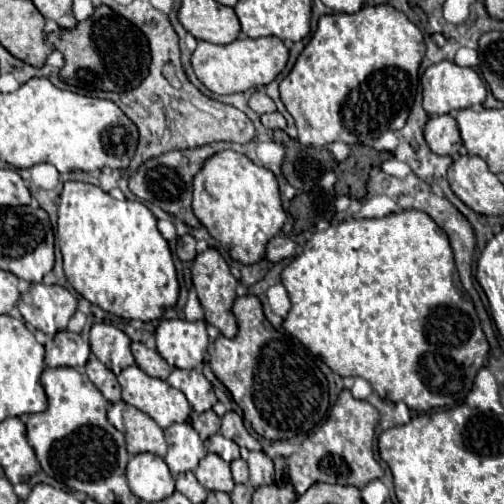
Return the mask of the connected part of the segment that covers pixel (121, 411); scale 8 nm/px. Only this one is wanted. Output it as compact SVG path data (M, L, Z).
M121 400L109 406L107 418L119 432L123 432L129 454L151 452L161 458L167 454L167 442L163 438L163 430L145 412Z

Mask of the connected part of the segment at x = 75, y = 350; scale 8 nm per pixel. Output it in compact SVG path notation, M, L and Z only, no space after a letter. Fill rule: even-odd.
M61 330L49 344L45 344L45 362L51 368L69 366L75 370L83 370L89 354L89 344L79 334L67 330Z

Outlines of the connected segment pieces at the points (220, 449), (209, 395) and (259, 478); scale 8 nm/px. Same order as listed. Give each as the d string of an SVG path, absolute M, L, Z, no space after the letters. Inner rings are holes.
M213 434L211 438L207 438L205 446L207 446L209 452L221 456L225 462L231 462L231 460L239 458L239 446L235 446L235 442L223 438L221 434Z
M175 368L171 372L171 376L167 378L167 382L187 396L187 400L195 412L207 412L217 402L209 380L201 372Z
M249 452L247 456L249 464L249 484L253 488L273 484L273 462L265 452Z

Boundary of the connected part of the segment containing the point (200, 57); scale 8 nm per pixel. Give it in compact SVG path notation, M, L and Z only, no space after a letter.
M275 36L241 38L225 46L199 42L191 56L191 66L199 82L205 84L213 94L235 94L235 92L245 92L245 90L253 90L259 86L267 86L285 68L287 58L289 58L289 50Z

